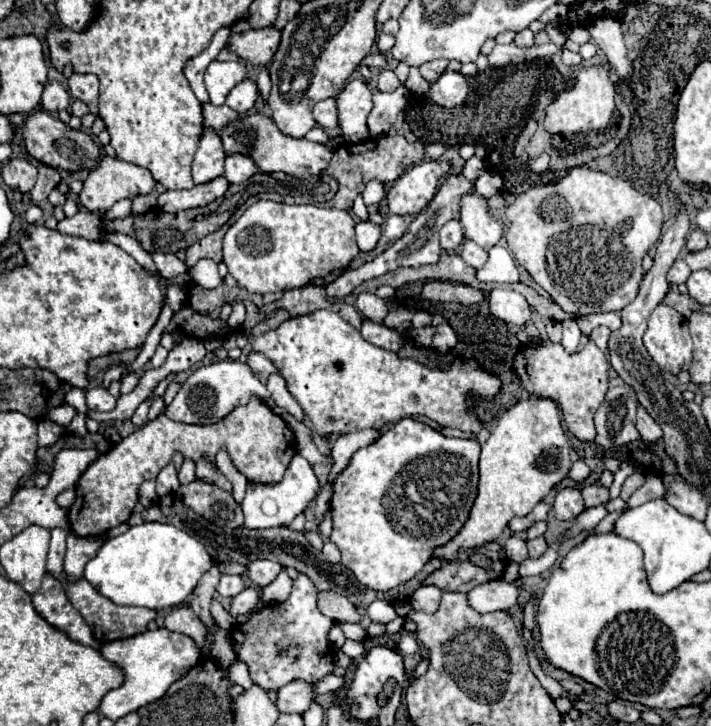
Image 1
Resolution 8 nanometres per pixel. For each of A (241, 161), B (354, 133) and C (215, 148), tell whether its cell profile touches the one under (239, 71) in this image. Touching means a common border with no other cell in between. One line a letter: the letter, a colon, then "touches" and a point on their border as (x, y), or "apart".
A: apart
B: apart
C: apart

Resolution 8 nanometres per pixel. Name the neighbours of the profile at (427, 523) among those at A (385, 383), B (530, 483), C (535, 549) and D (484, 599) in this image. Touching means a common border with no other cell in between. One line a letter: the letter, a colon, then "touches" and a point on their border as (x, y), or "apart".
A: touches (402, 417)
B: touches (471, 506)
C: apart
D: apart

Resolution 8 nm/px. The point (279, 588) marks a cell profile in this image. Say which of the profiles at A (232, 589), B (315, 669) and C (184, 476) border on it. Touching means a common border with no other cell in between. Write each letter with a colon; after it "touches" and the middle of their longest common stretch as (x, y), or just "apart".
A: apart
B: touches (286, 599)
C: apart

